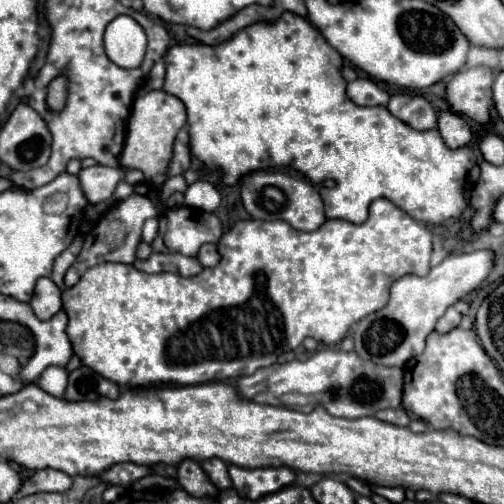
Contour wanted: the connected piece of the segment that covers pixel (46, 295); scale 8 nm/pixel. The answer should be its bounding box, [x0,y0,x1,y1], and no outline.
[29,278,61,320]

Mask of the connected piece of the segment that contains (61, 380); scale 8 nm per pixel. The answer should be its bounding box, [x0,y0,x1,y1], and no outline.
[35,366,67,398]

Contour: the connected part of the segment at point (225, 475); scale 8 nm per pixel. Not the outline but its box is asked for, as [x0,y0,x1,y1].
[201,458,231,490]

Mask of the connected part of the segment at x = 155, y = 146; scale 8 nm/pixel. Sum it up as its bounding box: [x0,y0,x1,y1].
[121,90,185,186]

